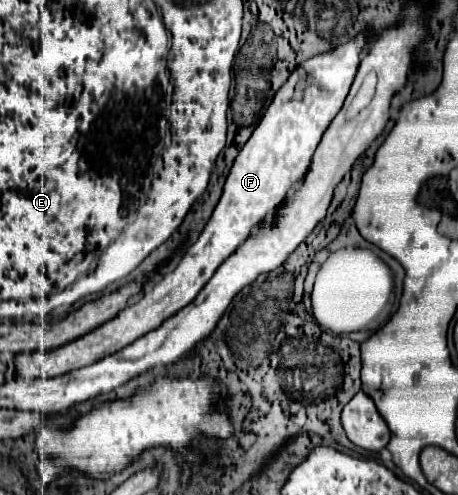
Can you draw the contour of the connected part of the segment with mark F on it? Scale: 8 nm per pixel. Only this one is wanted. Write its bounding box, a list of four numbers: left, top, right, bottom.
[29,28,371,378]

